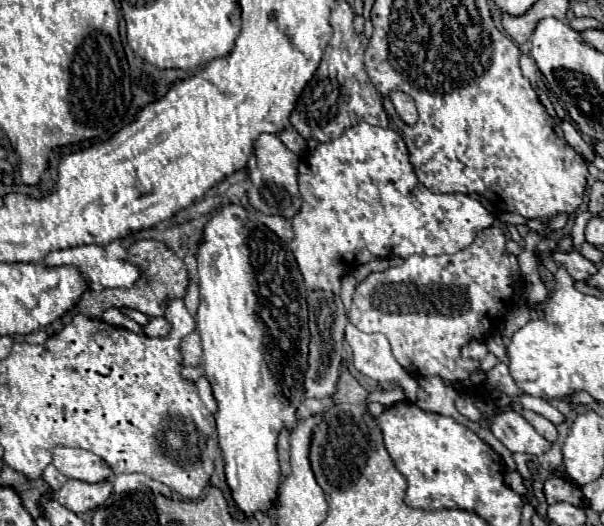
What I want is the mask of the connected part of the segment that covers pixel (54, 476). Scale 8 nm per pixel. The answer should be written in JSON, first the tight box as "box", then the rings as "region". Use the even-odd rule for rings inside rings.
{"box":[43,464,67,490],"region":[[[53,464],[45,468],[45,472],[43,472],[43,480],[45,480],[53,490],[59,490],[59,488],[67,482],[67,478],[65,478]]]}

